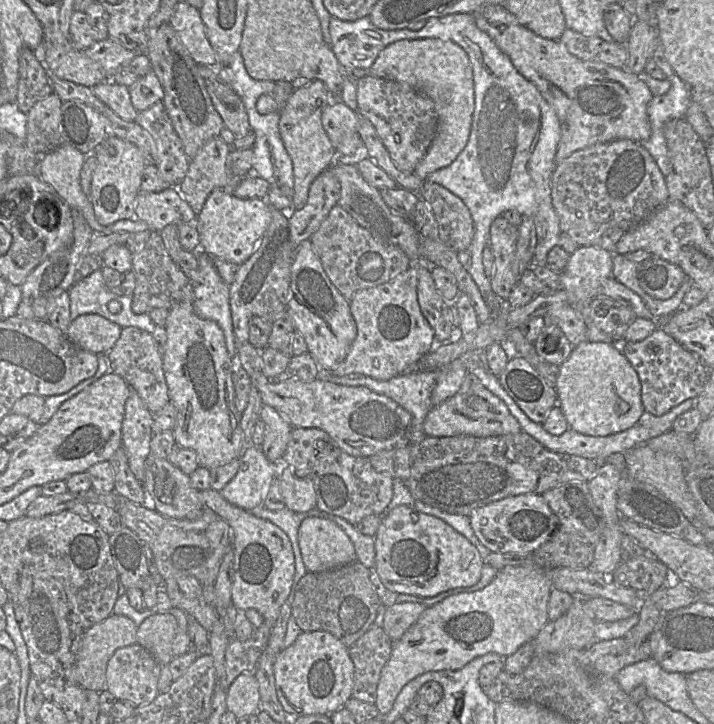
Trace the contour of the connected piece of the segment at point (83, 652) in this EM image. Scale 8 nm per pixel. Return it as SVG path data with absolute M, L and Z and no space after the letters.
M111 614L105 620L93 625L84 633L81 647L74 664L66 670L66 678L72 684L101 692L106 687L107 665L119 648L137 643L138 626L127 616Z

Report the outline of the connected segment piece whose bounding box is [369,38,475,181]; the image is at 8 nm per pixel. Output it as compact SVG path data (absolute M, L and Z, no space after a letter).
M400 40L380 52L369 72L407 85L434 102L438 117L436 134L414 170L417 177L425 181L428 174L449 166L467 145L475 108L473 72L466 52L449 40Z

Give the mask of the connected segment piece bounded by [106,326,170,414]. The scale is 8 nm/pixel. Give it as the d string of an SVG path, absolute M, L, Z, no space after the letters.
M134 326L123 327L118 340L106 356L110 371L125 379L151 413L159 412L170 401L163 371L162 353L152 334Z

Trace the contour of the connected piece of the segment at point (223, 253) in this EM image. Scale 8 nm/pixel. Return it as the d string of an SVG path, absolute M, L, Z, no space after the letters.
M215 189L197 216L195 227L202 252L240 266L253 254L270 223L271 212L266 199L240 199L222 189Z

